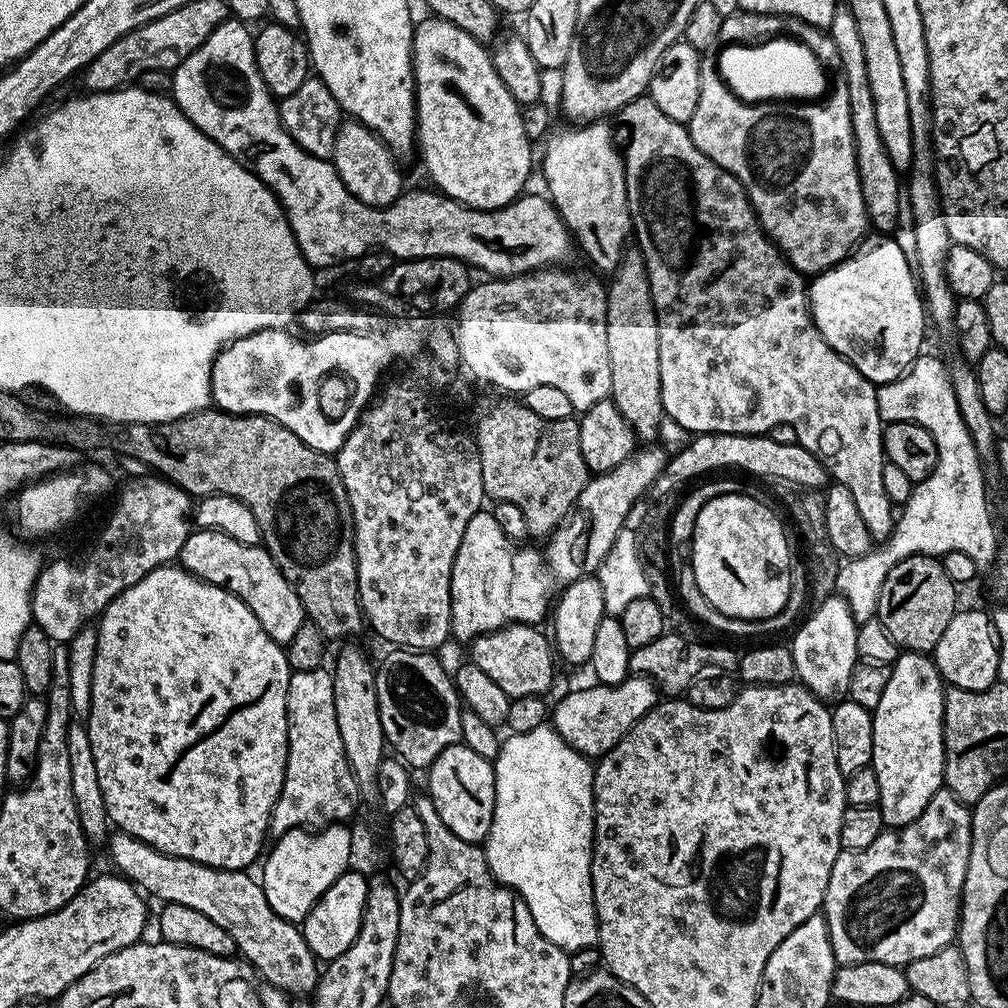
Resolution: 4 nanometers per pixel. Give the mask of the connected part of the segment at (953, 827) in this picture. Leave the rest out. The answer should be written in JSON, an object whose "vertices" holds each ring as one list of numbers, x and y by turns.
{"vertices":[[941,790,930,798,926,810,922,810,914,822,884,831,870,842,870,846,866,846,866,850,841,850,830,870,830,882,822,905,837,965,882,962,903,966,914,962,914,958,926,958,926,954,949,947,958,936,960,898,971,845,972,814,969,805,962,803,952,792]]}

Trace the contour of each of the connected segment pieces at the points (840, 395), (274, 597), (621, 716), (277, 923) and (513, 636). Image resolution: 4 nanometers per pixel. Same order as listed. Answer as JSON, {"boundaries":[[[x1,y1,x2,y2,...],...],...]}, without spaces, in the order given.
{"boundaries":[[[645,94,636,97,620,111,615,113,614,139,622,149,624,157,624,177,626,178,626,198,632,219,632,230,635,243,644,255,650,294,654,302,654,310,658,318,658,366,662,366,662,406,664,415,680,428,685,428,688,434,701,432,717,432,718,434,742,434,743,436,758,436,767,434,772,426,779,423,789,423,797,431,797,444,801,444,810,454,814,454,828,471,829,477,835,483,846,486,850,494,854,494,854,503,858,505,858,514,862,514,862,522,866,522,866,530,870,530,873,541,883,542,892,532,894,523,894,505,886,494,886,486,882,486,882,470,884,458,884,424,880,419,877,385,871,384,854,365,844,356,832,349,822,338,818,326,812,317,808,305,808,285,805,273,800,272,785,258,780,249,768,239,756,211,748,201,744,188,738,178,722,170,698,146,694,146,692,135,685,125,674,122,674,118,666,118,658,106,654,106,652,97]],[[196,528,189,532,178,557,179,567,191,576,207,584,221,585,234,594,258,618,262,630,275,644,286,646,294,638,298,626,306,623,304,607,294,594,294,586,286,582,282,570,270,558,270,554,260,544,243,544,212,528]],[[629,675,620,684,593,683,593,688,568,692,550,708,550,724,574,750,589,758,599,758,614,750,618,742,658,702,656,683,648,676]],[[113,831,107,837,106,849,117,873,123,874,141,893,157,896,164,904,190,906,206,914,210,922,222,926,234,938,236,952,247,960,267,983,287,992,289,997,315,993,318,979,316,955,306,946,303,931,288,920,278,918,266,902,263,883,247,871,231,872,196,864,181,856,171,856,146,842,136,840,128,832]],[[507,624,505,628,499,628,493,632,488,632,484,636,479,636,477,640,471,641,472,656,471,663,478,666,488,677,494,678,502,690,506,690,509,698,513,696,544,696,547,688,552,684,552,656,554,660,554,648,549,637,540,633,539,627,531,624]]]}

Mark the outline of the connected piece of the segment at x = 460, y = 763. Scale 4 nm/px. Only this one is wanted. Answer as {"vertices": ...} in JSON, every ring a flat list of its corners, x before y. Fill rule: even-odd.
{"vertices":[[462,742,451,744,427,769,427,795,432,797,434,806,454,834,471,844,480,844,488,839,488,831,494,818,494,802,496,801,496,769,493,761,482,758,482,754,474,754]]}

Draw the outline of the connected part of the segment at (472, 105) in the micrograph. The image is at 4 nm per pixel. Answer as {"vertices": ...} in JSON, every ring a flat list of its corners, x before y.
{"vertices":[[427,18,415,25,412,33,412,73,416,79,416,143,418,145,418,156,424,159,424,168,428,171,428,176,433,180,435,187,450,200,457,200,459,204,464,204,467,208,483,208,491,210,494,208,505,208,517,199,525,191,524,183,528,180,528,175,532,172,532,148,533,141,526,138,526,130,522,130,522,118,520,117,521,105,516,103,516,99,502,86,502,78,492,65,492,57,489,49,481,41,475,40,466,30,458,30,450,22,439,18]]}

